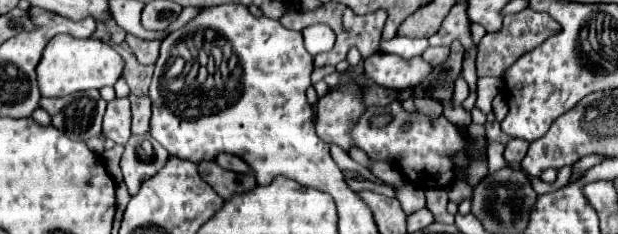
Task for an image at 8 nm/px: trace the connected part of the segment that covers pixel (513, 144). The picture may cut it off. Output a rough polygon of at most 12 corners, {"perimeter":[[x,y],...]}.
{"perimeter":[[521,138],[505,146],[507,162],[521,162],[529,142]]}

